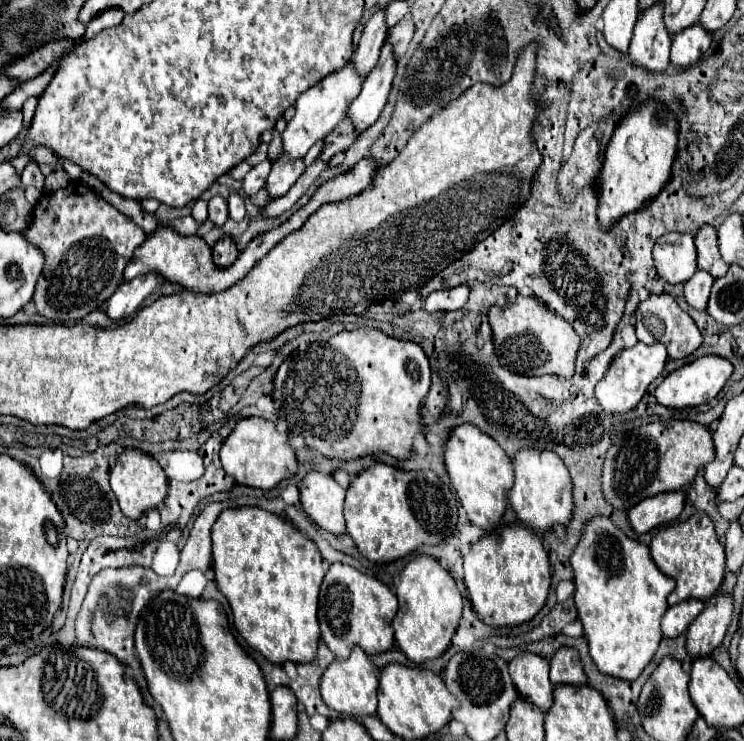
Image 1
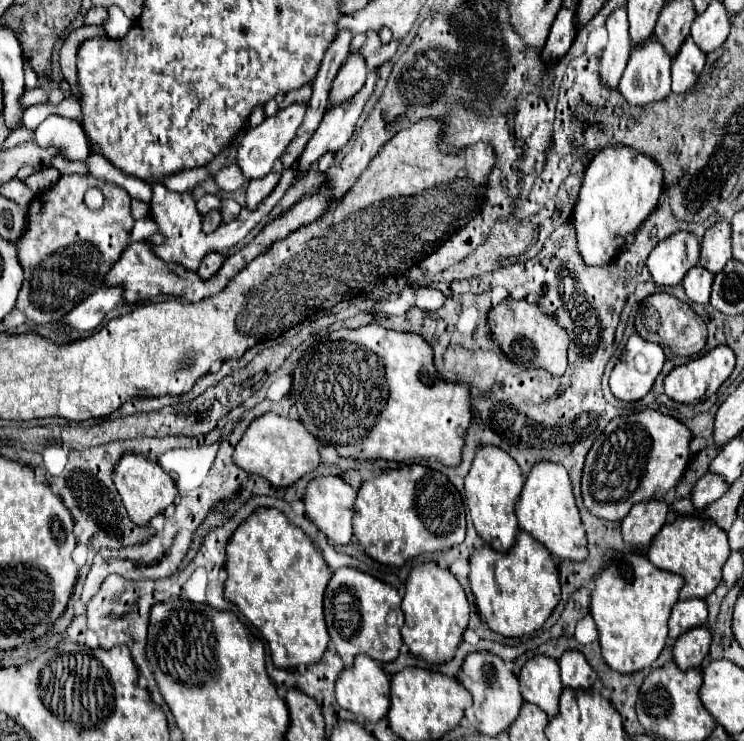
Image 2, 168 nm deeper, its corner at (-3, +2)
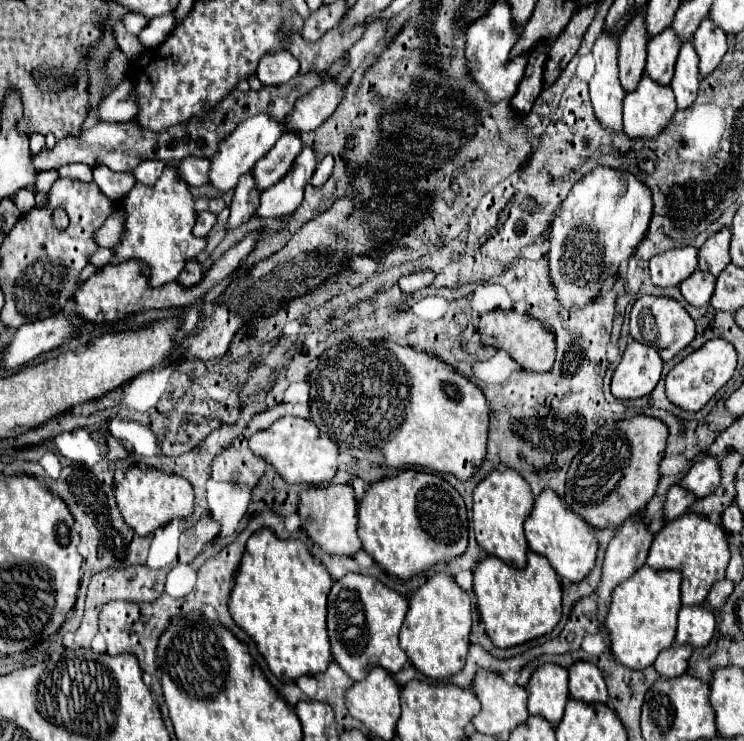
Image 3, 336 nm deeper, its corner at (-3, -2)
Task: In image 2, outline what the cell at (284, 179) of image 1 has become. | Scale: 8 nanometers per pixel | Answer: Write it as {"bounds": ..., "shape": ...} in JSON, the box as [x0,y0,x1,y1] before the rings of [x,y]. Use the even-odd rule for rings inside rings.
{"bounds":[246,166,282,210],"shape":[[[274,166],[274,170],[268,176],[260,178],[260,180],[250,180],[248,182],[248,188],[246,188],[246,208],[248,210],[256,210],[258,204],[264,198],[268,198],[268,194],[274,190],[274,186],[280,180],[280,174],[282,174],[280,166]]]}

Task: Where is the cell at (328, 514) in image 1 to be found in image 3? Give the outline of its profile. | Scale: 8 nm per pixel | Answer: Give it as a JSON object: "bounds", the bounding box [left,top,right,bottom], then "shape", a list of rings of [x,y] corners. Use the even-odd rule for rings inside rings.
{"bounds":[298,486,362,556],"shape":[[[318,486],[308,488],[298,494],[298,514],[302,520],[302,530],[328,554],[340,554],[340,556],[352,556],[362,548],[362,542],[356,534],[358,524],[358,506],[354,498],[352,486]]]}

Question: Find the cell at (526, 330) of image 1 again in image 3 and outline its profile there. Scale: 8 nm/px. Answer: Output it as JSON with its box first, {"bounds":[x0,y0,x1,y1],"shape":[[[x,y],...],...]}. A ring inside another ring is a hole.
{"bounds":[478,310,556,372],"shape":[[[492,310],[480,316],[478,334],[482,336],[484,344],[490,344],[494,348],[500,348],[510,354],[524,370],[532,372],[548,372],[554,364],[556,356],[556,340],[554,334],[544,328],[536,318],[530,314],[518,314],[516,310]]]}

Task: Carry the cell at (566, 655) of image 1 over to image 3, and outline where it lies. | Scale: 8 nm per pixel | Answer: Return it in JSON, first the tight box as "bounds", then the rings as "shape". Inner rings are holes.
{"bounds":[568,662,608,702],"shape":[[[574,662],[568,668],[568,690],[570,696],[580,702],[606,702],[608,692],[600,670],[592,662]]]}

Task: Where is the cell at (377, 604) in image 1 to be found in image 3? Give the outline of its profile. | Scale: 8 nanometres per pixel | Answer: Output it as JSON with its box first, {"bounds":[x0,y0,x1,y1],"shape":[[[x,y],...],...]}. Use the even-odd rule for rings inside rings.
{"bounds":[328,572,408,680],"shape":[[[348,572],[344,578],[334,582],[328,596],[328,638],[334,660],[352,680],[362,680],[376,666],[394,674],[406,664],[408,656],[398,644],[398,632],[406,610],[406,598],[372,576]]]}

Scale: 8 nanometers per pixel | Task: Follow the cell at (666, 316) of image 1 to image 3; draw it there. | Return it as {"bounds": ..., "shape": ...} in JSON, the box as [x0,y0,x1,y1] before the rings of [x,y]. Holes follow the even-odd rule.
{"bounds":[630,296,696,362],"shape":[[[642,296],[636,300],[630,312],[630,334],[634,340],[658,350],[660,358],[668,362],[696,338],[696,324],[690,318],[690,314],[684,310],[684,306],[674,298]]]}

